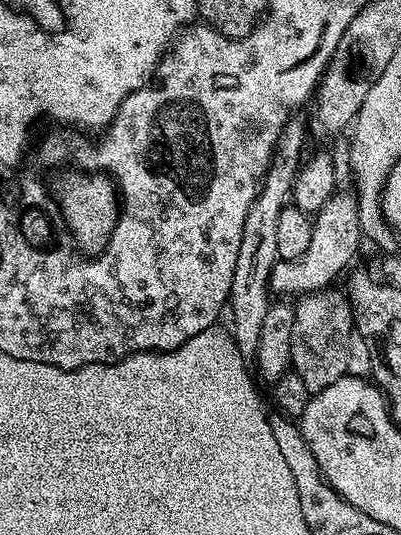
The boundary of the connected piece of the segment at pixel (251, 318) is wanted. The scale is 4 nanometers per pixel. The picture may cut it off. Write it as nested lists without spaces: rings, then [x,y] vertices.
[[[288,120],[284,125],[283,134],[275,144],[271,165],[263,176],[259,193],[249,207],[249,215],[245,215],[245,227],[241,230],[241,248],[237,251],[237,267],[233,267],[233,283],[229,298],[232,325],[229,325],[229,332],[235,341],[237,351],[244,359],[254,358],[257,343],[261,339],[261,322],[265,319],[271,293],[271,272],[279,261],[277,222],[281,211],[291,201],[291,188],[295,185],[295,176],[299,173],[301,158],[304,156],[303,144],[309,141],[309,133],[304,122],[302,125],[295,120]]]

